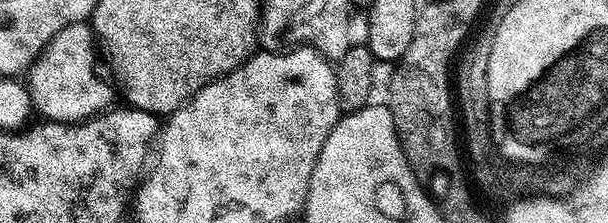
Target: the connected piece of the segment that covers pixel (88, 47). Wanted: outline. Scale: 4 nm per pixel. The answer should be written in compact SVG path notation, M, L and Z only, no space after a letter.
M88 24L63 27L28 70L27 88L34 110L42 113L42 118L66 123L87 121L106 112L114 104L114 86L97 74L97 57L95 34Z

